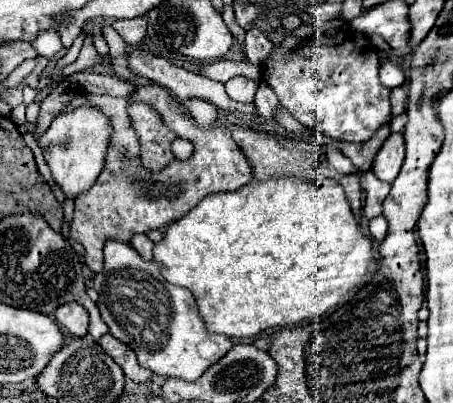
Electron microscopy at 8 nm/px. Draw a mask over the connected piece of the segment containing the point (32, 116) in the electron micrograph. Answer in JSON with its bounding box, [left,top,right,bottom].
[17,101,42,134]

